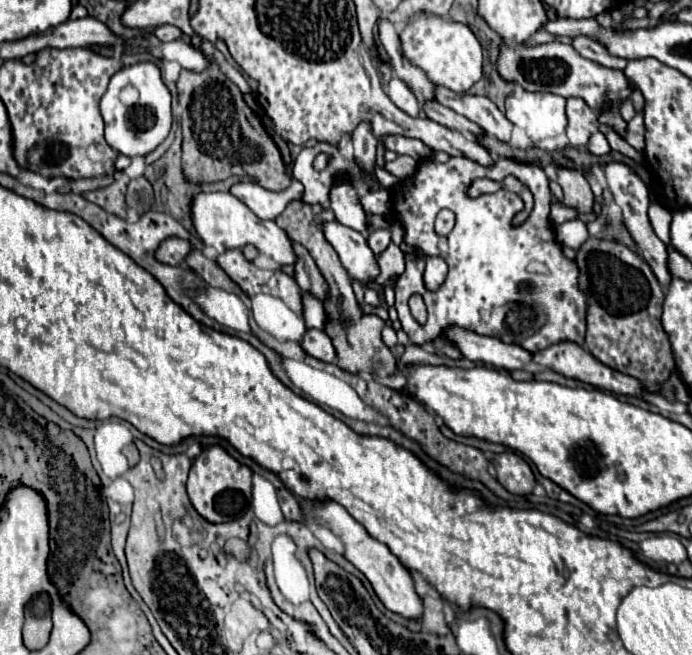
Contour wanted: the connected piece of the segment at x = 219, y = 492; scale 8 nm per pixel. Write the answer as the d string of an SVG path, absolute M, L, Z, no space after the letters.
M210 447L202 451L190 469L188 475L188 497L194 509L210 523L228 523L242 519L250 509L252 499L252 471L230 457L222 447Z

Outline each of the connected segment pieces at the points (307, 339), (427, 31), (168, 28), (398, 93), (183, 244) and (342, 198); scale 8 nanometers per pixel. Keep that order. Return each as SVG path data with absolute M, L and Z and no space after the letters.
M308 329L306 335L302 337L300 345L306 351L306 355L316 357L320 361L332 361L336 357L336 351L332 347L330 337L318 329Z
M420 13L400 31L400 41L404 57L418 65L436 85L444 85L456 93L466 93L482 79L482 47L468 25Z
M158 25L158 27L154 27L152 33L154 33L162 43L168 43L168 41L178 39L182 31L180 31L178 27L174 27L174 25Z
M392 77L390 83L388 83L388 89L386 89L390 101L402 109L404 113L408 113L410 117L418 117L418 111L420 111L420 105L418 101L414 99L414 95L410 95L410 87L406 87L406 83L402 83L402 79L398 77Z
M170 237L170 239L160 243L160 247L156 251L156 259L160 263L166 263L166 265L180 265L184 261L184 257L190 253L190 249L192 247L188 241Z
M338 181L330 193L330 205L336 219L358 233L366 233L370 227L370 217L364 213L358 201L358 189L348 181Z

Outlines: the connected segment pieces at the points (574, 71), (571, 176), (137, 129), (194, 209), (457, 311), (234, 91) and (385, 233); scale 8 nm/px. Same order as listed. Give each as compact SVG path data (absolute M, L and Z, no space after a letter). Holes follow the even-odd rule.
M502 43L498 47L498 61L496 71L506 83L516 83L526 91L546 91L562 97L582 97L594 111L602 105L618 105L622 99L630 97L632 83L624 77L622 71L602 67L590 59L580 57L572 45L564 43L542 43L542 45L528 45L528 43Z
M562 165L556 167L556 173L558 173L558 183L564 191L564 203L576 207L580 213L590 213L594 195L588 181L582 177L582 173Z
M140 61L130 67L122 67L118 73L112 75L110 85L100 101L100 111L106 123L106 141L112 149L116 149L122 155L136 157L136 155L148 155L154 151L170 133L172 125L172 95L170 89L164 85L160 77L160 67L152 61ZM132 85L138 89L138 103L128 107L120 101L120 91Z
M222 191L196 193L190 199L190 219L202 243L214 247L218 253L224 253L226 249L234 249L234 247L242 249L246 243L252 243L260 253L270 255L278 265L294 265L296 261L290 237L274 221L262 221L260 217L256 217L232 193L222 193Z
M450 157L446 163L422 159L412 177L392 187L392 197L390 219L404 227L404 243L420 251L420 255L406 253L406 271L396 283L398 319L412 343L426 345L440 335L442 327L458 325L492 337L504 337L508 329L512 333L512 343L518 343L526 351L540 351L560 341L584 345L586 295L578 287L579 269L574 261L564 257L548 219L552 195L548 189L548 177L540 167L506 157L494 157L490 167L482 167L466 157ZM508 175L514 175L534 195L530 217L520 227L510 225L512 217L524 209L520 195L500 189L490 195L480 195L478 199L466 197L466 187L474 179L488 177L492 181L502 181ZM440 209L450 209L456 215L456 225L446 237L440 237L434 231L434 221ZM428 255L440 255L450 267L450 275L436 293L430 293L422 283L422 257ZM416 293L422 295L428 309L424 325L420 325L408 309L408 299Z
M206 55L206 59L210 59L210 67L206 67L206 71L182 71L176 83L178 101L182 107L180 125L184 133L184 143L182 143L184 175L192 181L220 181L230 175L250 175L256 179L256 183L260 183L270 191L286 189L290 185L290 177L286 175L286 167L276 143L266 133L262 121L246 105L240 89L222 73L216 59L212 55Z
M378 229L378 231L372 231L372 233L366 235L366 243L372 249L376 259L382 255L382 251L386 251L390 241L392 241L390 239L390 229Z

